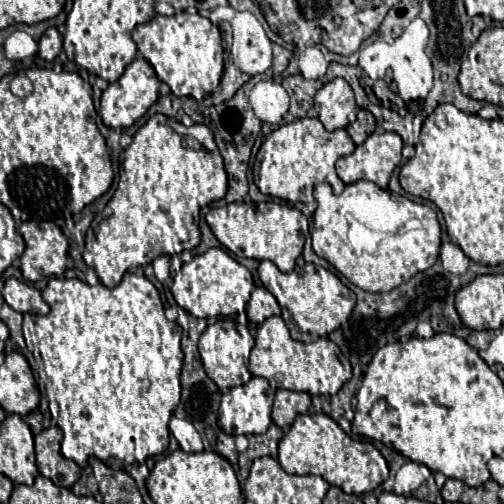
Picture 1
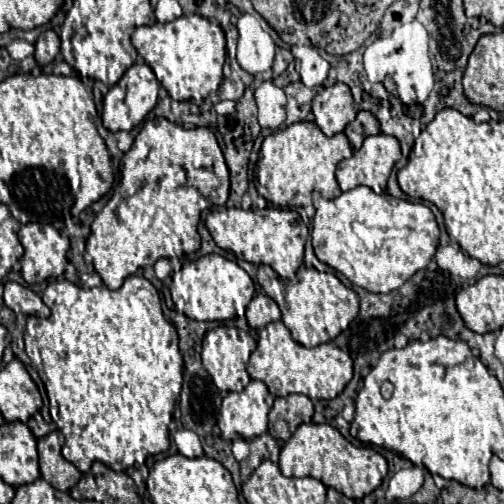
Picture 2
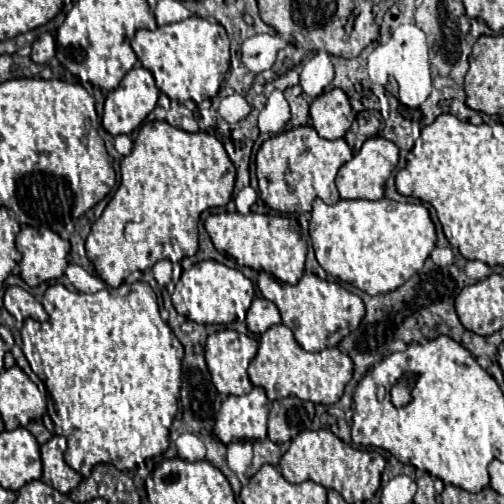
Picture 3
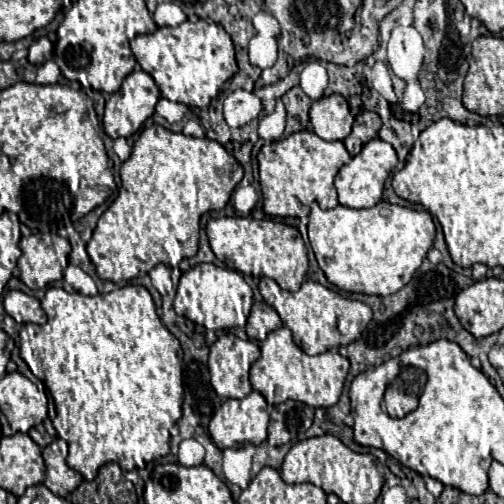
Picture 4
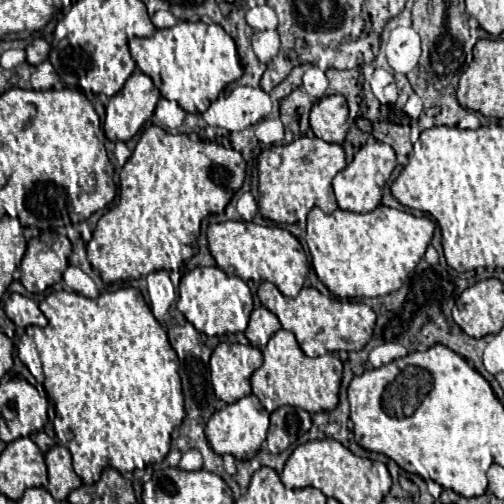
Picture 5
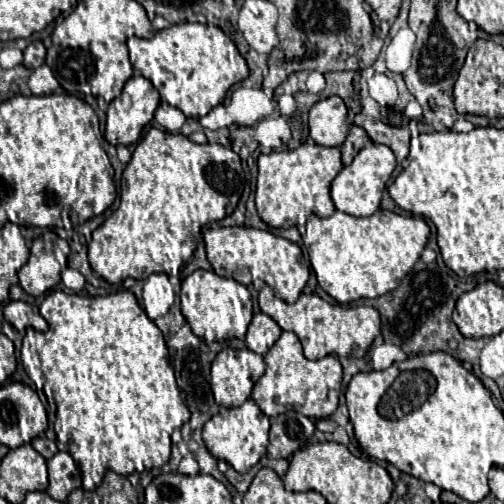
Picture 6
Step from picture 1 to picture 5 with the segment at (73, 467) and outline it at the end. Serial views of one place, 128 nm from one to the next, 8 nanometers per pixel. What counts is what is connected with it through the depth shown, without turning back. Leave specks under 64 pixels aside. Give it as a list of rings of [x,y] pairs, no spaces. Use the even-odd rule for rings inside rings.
[[[56,444],[46,452],[46,466],[48,466],[48,492],[56,500],[66,500],[72,490],[82,486],[82,480],[72,470],[72,458],[66,446]]]

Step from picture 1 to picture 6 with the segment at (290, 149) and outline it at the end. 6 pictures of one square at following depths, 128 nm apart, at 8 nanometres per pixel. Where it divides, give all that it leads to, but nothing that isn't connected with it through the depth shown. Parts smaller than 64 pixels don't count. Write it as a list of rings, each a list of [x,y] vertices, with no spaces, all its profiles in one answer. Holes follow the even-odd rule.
[[[302,144],[294,150],[260,154],[256,184],[258,216],[272,228],[298,226],[310,214],[316,214],[320,218],[332,216],[332,212],[336,212],[336,206],[330,198],[330,184],[340,170],[340,150],[320,144]]]

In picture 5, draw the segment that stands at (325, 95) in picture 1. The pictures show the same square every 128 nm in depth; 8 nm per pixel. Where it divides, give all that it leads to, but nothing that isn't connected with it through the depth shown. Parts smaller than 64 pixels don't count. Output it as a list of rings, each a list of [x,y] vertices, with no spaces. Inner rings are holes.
[[[326,96],[320,98],[310,112],[310,128],[318,138],[324,142],[332,144],[342,144],[350,128],[350,118],[348,118],[348,106],[344,96]],[[348,122],[348,126],[346,126]]]

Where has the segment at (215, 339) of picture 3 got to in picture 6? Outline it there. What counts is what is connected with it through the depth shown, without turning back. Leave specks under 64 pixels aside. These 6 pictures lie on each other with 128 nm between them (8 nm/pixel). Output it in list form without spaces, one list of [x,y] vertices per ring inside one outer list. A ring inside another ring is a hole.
[[[226,348],[212,362],[212,392],[218,404],[234,408],[244,404],[254,382],[264,374],[264,358],[248,348]]]

